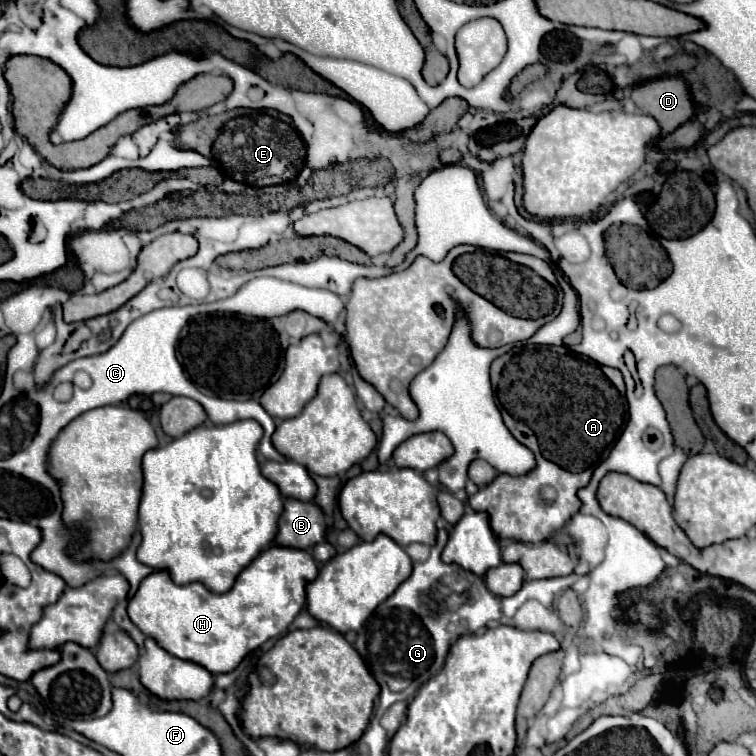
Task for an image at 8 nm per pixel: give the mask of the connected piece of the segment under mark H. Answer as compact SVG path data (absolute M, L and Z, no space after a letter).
M273 544L271 548L263 550L263 554L259 554L259 558L255 558L255 562L251 562L251 566L247 566L237 576L233 588L225 594L215 594L201 582L179 586L169 578L167 572L153 572L141 582L137 594L129 600L129 616L145 636L155 638L159 646L163 646L169 654L181 660L195 662L207 668L211 674L223 674L235 670L251 650L257 650L263 642L287 630L287 626L305 606L307 584L317 578L317 570L317 562L311 558L309 552Z

